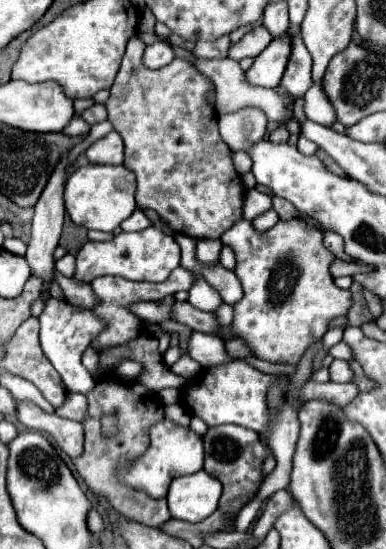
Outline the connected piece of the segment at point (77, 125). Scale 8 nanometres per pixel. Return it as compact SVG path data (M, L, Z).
M73 117L69 126L65 126L61 134L67 134L67 136L83 136L83 138L87 138L87 136L89 136L89 130L91 130L91 126L87 122L84 120L74 120Z

